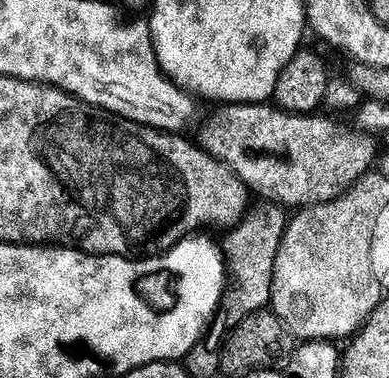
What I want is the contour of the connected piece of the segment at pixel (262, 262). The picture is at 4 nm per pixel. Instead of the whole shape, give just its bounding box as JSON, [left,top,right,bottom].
[218,202,288,330]

